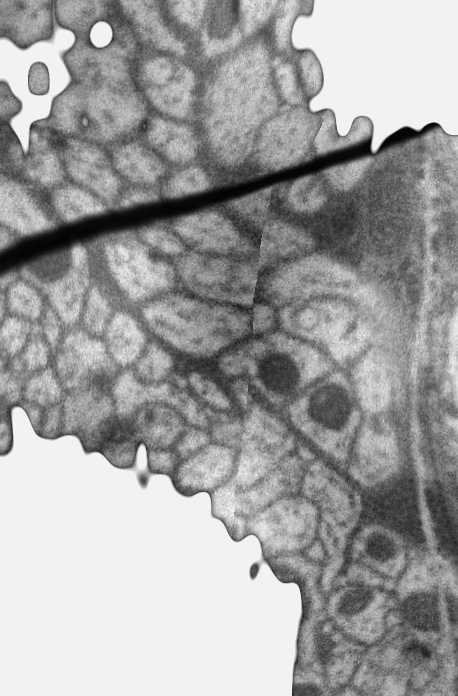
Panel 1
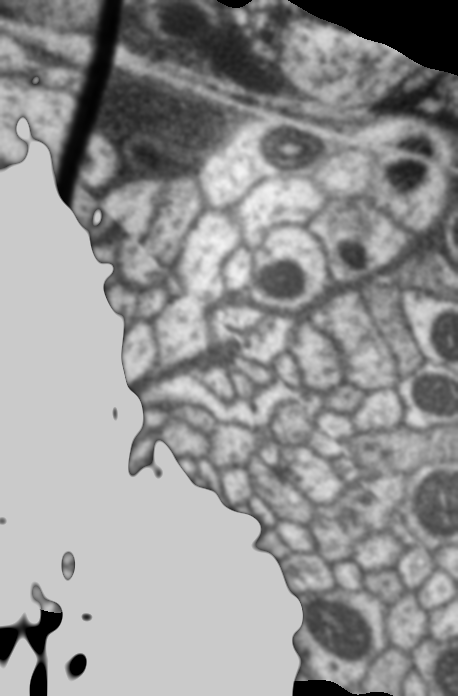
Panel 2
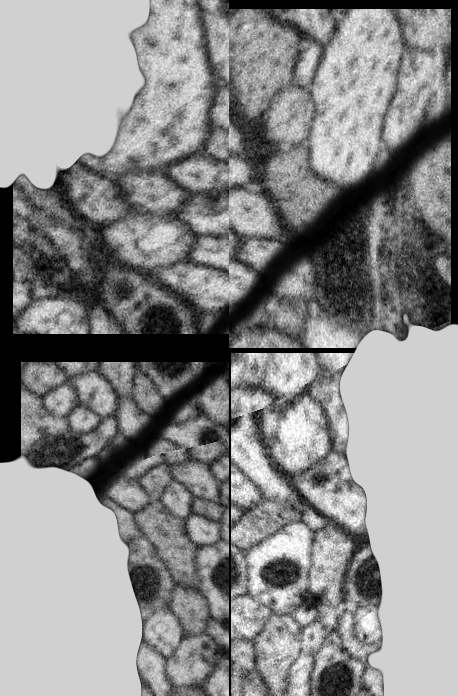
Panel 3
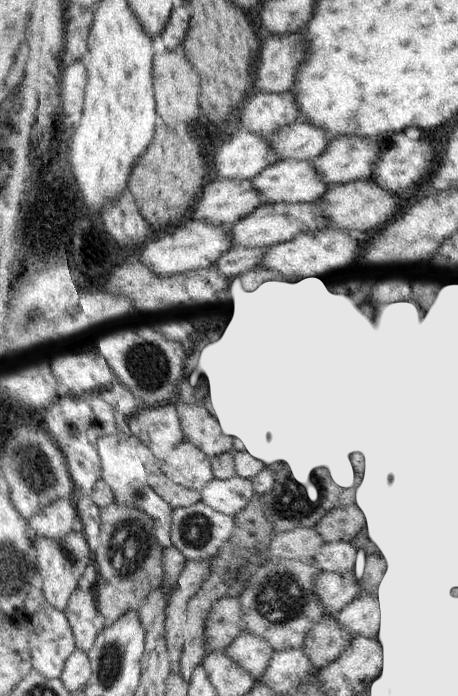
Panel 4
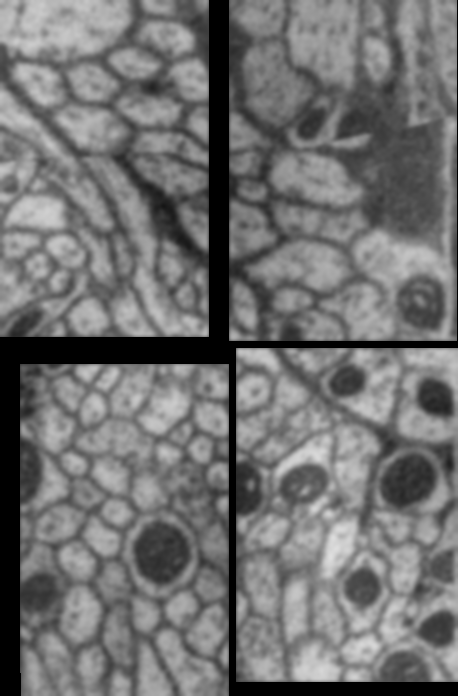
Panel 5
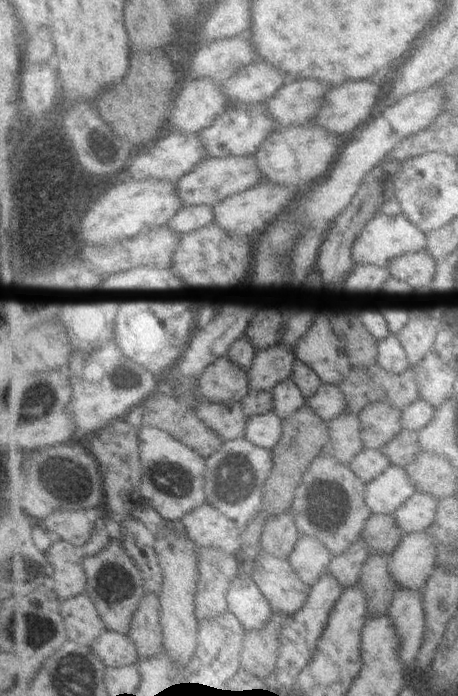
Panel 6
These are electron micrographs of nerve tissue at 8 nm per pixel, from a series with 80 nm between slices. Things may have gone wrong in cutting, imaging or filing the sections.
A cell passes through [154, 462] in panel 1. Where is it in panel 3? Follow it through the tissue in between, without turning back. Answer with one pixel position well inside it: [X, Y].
[197, 477]

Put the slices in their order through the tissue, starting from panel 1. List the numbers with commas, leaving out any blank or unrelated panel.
1, 4, 2, 5, 6, 3

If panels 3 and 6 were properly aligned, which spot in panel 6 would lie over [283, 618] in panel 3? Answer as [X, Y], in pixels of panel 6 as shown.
[171, 524]

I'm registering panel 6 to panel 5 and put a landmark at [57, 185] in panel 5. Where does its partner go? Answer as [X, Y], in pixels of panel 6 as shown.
[376, 211]

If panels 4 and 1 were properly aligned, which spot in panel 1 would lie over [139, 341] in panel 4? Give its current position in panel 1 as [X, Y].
[285, 355]

